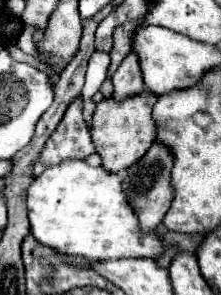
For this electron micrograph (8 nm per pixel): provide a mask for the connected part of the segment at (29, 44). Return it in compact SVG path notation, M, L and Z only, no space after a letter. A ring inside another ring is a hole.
M30 25L25 26L25 31L20 34L17 39L16 45L24 53L33 56L36 59L41 59L42 55L38 52L34 41L32 39L32 33L36 30L36 27Z

